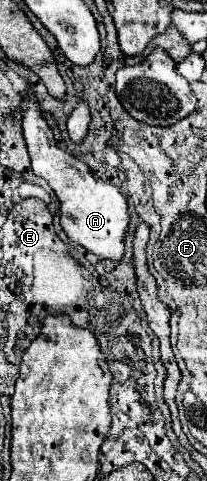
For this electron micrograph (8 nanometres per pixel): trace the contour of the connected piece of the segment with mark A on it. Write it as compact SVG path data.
M28 92L28 98L22 102L22 110L24 110L22 130L24 130L24 140L28 144L28 152L32 160L32 172L44 178L48 186L54 190L60 202L62 230L72 242L84 246L88 252L96 254L98 258L120 262L124 258L124 238L126 238L126 230L130 222L126 198L120 194L116 186L96 178L82 160L78 160L70 152L64 152L56 146L52 130L48 128L36 104L36 98L30 92Z

